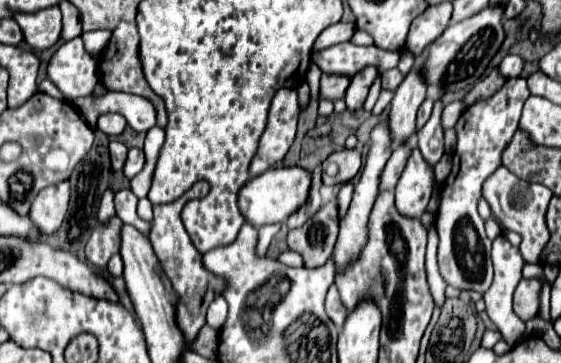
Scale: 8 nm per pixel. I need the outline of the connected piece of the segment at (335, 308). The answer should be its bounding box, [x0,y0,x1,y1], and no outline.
[325,286,347,330]

